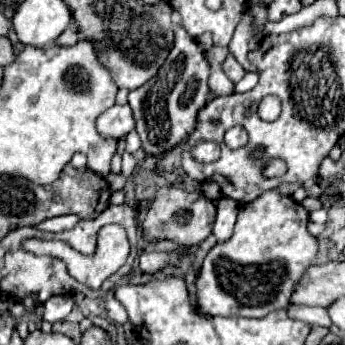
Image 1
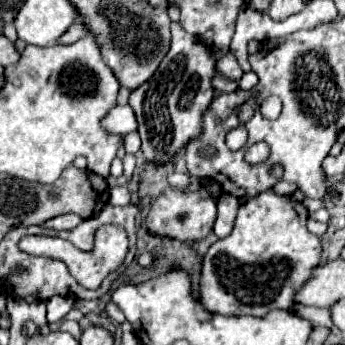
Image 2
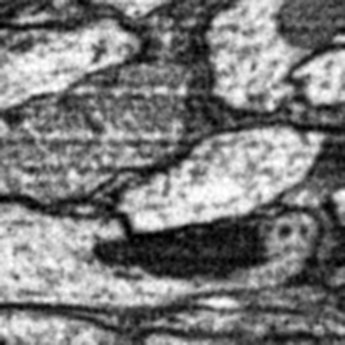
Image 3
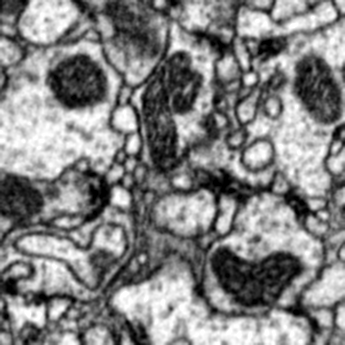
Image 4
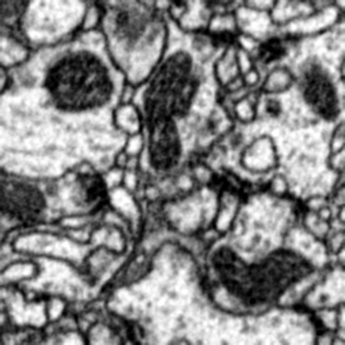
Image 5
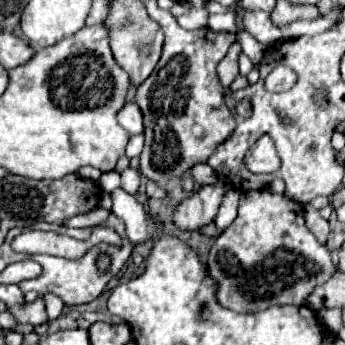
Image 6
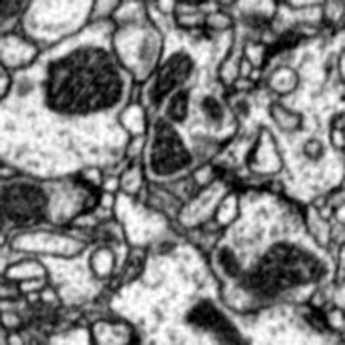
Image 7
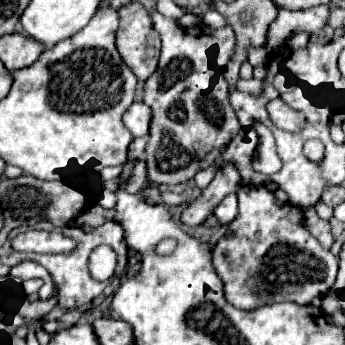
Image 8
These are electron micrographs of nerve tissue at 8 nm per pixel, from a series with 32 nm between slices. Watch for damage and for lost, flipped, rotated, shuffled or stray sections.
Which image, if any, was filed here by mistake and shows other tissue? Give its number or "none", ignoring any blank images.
3

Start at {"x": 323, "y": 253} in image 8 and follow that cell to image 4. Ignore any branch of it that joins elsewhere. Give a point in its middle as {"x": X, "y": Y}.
{"x": 267, "y": 260}

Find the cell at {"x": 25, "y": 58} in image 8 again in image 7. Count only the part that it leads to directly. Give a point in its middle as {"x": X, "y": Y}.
{"x": 12, "y": 50}

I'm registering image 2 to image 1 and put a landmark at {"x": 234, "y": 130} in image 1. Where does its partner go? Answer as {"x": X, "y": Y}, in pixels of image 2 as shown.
{"x": 234, "y": 130}

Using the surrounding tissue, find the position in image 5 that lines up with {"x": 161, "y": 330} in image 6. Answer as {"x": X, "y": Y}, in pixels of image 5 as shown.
{"x": 161, "y": 330}

